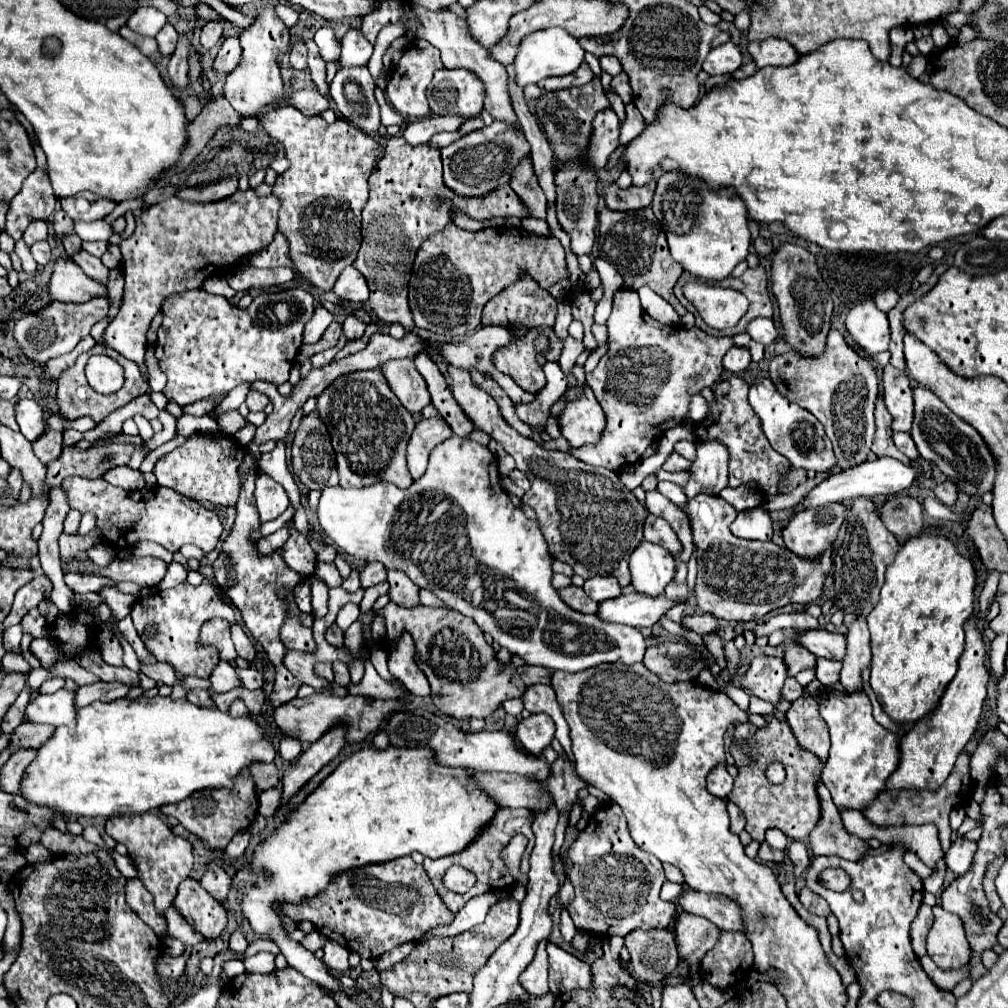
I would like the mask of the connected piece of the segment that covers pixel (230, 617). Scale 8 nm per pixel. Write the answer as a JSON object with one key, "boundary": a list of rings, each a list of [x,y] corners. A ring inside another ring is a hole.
{"boundary":[[[207,579],[199,587],[193,587],[189,583],[181,583],[173,589],[165,589],[151,596],[140,598],[135,603],[131,611],[134,612],[133,622],[139,634],[143,635],[145,647],[151,653],[155,653],[159,662],[173,665],[173,669],[185,677],[191,675],[191,677],[207,679],[219,661],[219,653],[215,647],[207,647],[207,649],[197,647],[199,629],[211,617],[227,619],[233,625],[233,643],[235,643],[237,653],[243,659],[247,659],[249,663],[253,663],[253,659],[255,659],[255,647],[253,647],[251,639],[241,629],[241,625],[235,623],[233,605],[223,601],[219,597],[217,589],[213,587],[213,583],[209,583]],[[235,633],[237,633],[237,639],[235,639]]]}

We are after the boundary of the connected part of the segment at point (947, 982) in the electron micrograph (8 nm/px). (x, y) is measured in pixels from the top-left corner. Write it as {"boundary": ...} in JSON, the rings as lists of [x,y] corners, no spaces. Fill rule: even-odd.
{"boundary":[[[927,955],[921,957],[921,967],[923,967],[923,971],[929,975],[929,979],[931,979],[937,987],[941,987],[941,989],[945,989],[945,991],[951,991],[961,979],[967,977],[967,965],[963,965],[963,967],[957,969],[957,971],[943,971],[943,969],[939,969]]]}

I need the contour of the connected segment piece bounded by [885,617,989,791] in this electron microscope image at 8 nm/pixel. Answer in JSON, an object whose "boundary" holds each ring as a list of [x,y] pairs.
{"boundary":[[[971,617],[965,625],[965,633],[967,633],[967,645],[965,651],[959,659],[959,669],[957,675],[953,677],[953,681],[947,685],[945,689],[945,697],[941,697],[937,709],[933,709],[933,713],[929,713],[929,717],[925,717],[925,721],[917,721],[917,725],[913,725],[905,737],[901,739],[901,763],[897,767],[897,771],[887,779],[887,787],[889,789],[937,789],[943,785],[943,781],[949,777],[957,755],[965,749],[967,741],[973,737],[977,723],[981,719],[981,711],[983,711],[983,703],[987,697],[987,685],[989,685],[989,667],[987,667],[987,659],[985,659],[985,645],[983,645],[983,637],[975,627],[975,619]]]}

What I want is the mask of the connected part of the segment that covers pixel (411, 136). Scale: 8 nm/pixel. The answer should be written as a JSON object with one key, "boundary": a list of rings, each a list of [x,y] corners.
{"boundary":[[[427,117],[427,119],[419,119],[409,123],[401,137],[409,143],[409,145],[423,145],[431,139],[431,135],[439,133],[439,131],[457,131],[459,125],[463,123],[463,117]]]}

